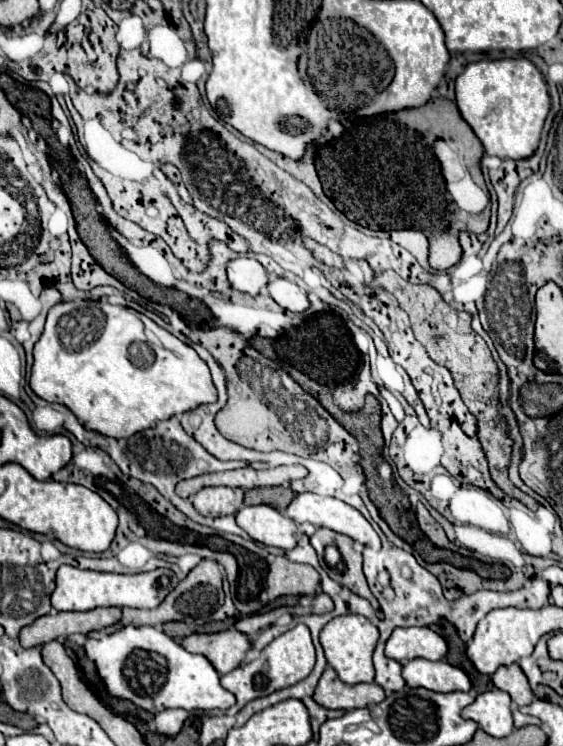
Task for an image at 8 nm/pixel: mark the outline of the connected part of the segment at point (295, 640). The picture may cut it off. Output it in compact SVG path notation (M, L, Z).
M297 624L295 628L287 630L279 638L275 638L271 644L267 644L261 650L261 654L257 656L257 660L253 660L251 664L249 662L241 664L233 672L221 676L223 688L227 688L229 692L233 692L237 696L237 704L233 708L229 708L225 714L237 714L247 702L261 698L261 696L269 696L275 690L283 690L283 688L289 688L297 682L301 682L303 678L307 678L311 674L313 666L315 666L315 646L311 642L309 628L305 624Z

